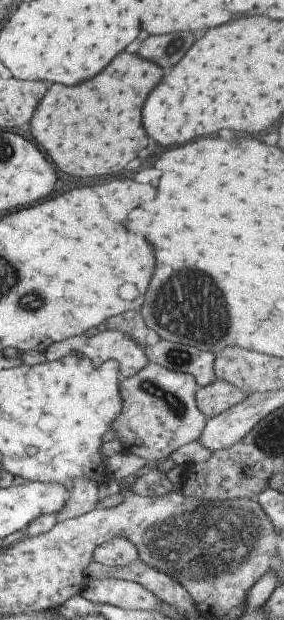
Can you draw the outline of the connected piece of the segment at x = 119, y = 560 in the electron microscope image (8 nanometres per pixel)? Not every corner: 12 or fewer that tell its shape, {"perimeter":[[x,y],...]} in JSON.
{"perimeter":[[111,538],[92,549],[92,561],[125,567],[137,559],[127,538]]}

